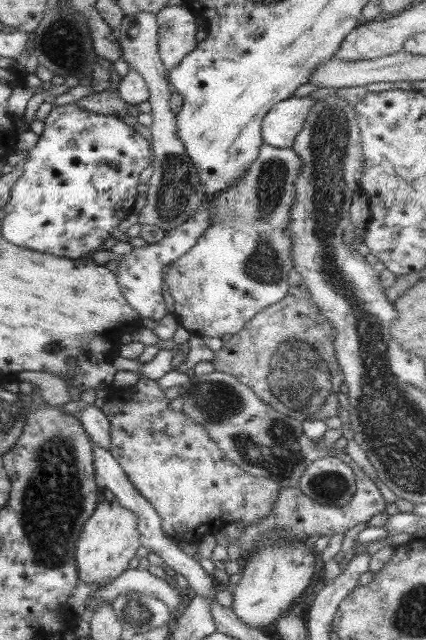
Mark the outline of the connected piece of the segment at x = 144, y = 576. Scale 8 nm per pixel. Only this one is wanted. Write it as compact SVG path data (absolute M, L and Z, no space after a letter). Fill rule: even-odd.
M129 569L119 575L110 584L105 585L103 590L96 592L91 600L91 608L95 611L102 603L113 603L118 595L130 592L139 592L145 595L155 596L161 600L172 613L176 611L181 596L179 588L172 588L166 581L150 574L147 569Z

